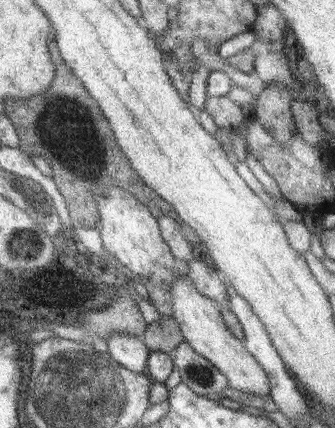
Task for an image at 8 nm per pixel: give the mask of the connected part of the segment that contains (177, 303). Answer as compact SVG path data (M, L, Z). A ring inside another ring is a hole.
M184 272L182 278L178 278L172 286L166 286L172 290L172 310L174 310L174 318L180 322L184 338L188 344L192 344L192 348L196 352L200 352L202 356L206 356L214 366L218 366L230 380L230 390L232 392L246 392L250 396L258 396L258 398L268 398L272 394L272 378L268 374L268 370L262 366L262 362L248 350L248 344L240 338L236 338L232 334L232 330L226 324L226 318L222 314L222 310L218 308L218 302L214 302L212 298L204 296L196 284L192 282L192 278Z

